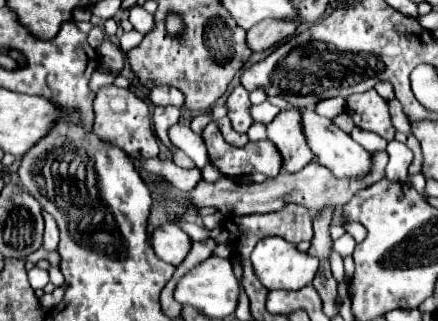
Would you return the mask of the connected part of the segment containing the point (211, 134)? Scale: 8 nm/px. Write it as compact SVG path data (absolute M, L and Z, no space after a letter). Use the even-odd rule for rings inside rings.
M209 123L203 129L203 141L211 163L227 177L243 177L255 171L267 177L281 173L281 153L269 139L257 143L249 141L245 147L235 147L221 137L217 123Z

